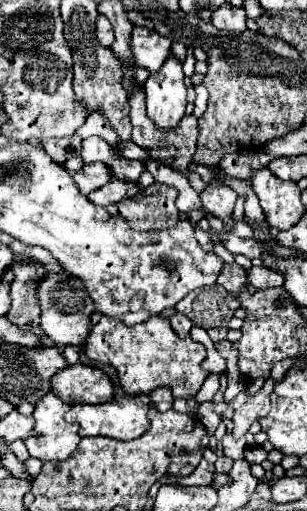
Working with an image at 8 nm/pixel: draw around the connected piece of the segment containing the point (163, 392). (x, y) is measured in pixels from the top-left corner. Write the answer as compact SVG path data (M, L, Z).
M167 386L155 388L155 390L149 394L149 398L151 398L151 402L153 402L161 412L165 412L165 410L169 410L169 408L173 406L173 394L171 394L171 388L167 388Z

